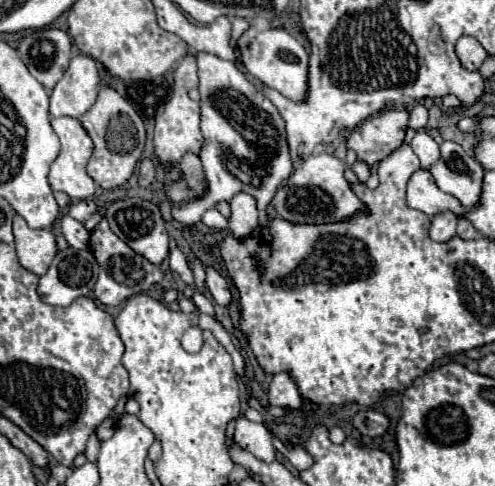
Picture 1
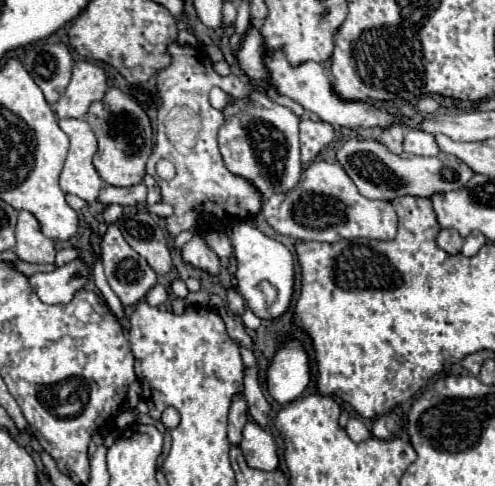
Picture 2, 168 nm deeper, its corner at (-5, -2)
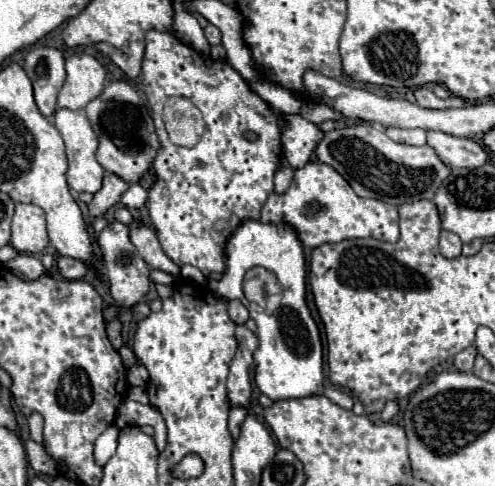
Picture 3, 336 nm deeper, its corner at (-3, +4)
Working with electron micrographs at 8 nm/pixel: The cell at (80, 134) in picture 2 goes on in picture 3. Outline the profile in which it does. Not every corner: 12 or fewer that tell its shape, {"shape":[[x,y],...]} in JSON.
{"shape":[[58,108],[68,186],[98,192],[104,168],[98,138],[82,110]]}

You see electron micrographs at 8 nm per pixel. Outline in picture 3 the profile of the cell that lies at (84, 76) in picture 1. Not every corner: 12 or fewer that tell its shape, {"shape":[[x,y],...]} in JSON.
{"shape":[[90,54],[66,60],[58,106],[82,110],[106,70]]}

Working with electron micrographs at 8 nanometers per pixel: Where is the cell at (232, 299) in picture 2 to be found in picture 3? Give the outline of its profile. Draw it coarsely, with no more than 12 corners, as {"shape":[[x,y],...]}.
{"shape":[[240,300],[228,302],[228,314],[236,324],[250,318]]}

